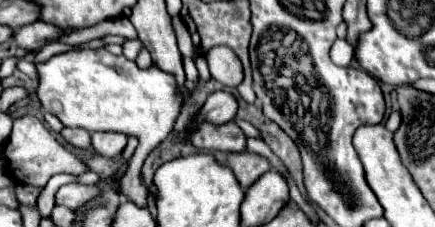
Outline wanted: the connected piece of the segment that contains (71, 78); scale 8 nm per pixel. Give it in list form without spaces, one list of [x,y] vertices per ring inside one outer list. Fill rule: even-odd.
[[[80,49],[50,57],[46,63],[36,65],[38,87],[36,97],[48,113],[54,113],[64,127],[82,127],[94,131],[118,131],[124,135],[138,137],[140,145],[130,161],[128,171],[120,181],[120,191],[126,201],[148,207],[148,187],[142,179],[142,163],[160,141],[172,131],[174,121],[182,109],[182,95],[178,93],[172,75],[152,67],[140,69],[134,61],[124,55],[112,55],[106,49]]]

